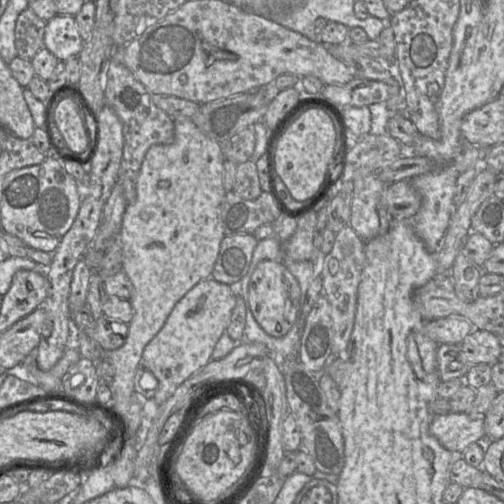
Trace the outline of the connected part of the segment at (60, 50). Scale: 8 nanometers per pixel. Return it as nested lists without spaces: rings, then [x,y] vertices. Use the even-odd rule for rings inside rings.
[[[56,15],[47,21],[44,32],[44,47],[59,61],[78,57],[84,41],[79,33],[75,16]]]

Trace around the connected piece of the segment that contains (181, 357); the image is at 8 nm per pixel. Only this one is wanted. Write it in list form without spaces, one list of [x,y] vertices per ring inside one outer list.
[[[208,278],[197,283],[174,306],[165,324],[144,348],[141,364],[157,378],[154,396],[157,405],[163,404],[186,379],[210,360],[218,340],[228,326],[236,304],[236,296],[227,284]]]

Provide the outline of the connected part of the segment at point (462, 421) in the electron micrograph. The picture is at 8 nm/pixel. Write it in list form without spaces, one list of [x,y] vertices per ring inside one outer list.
[[[449,412],[434,417],[430,433],[454,454],[463,452],[473,443],[485,439],[484,417],[470,416],[467,412]]]

